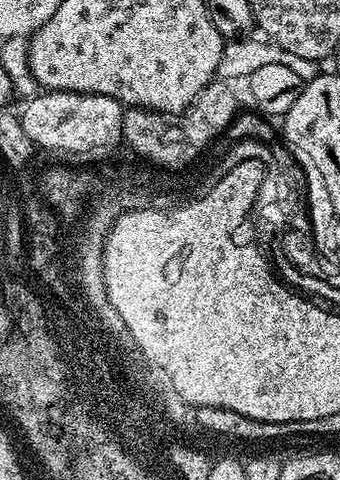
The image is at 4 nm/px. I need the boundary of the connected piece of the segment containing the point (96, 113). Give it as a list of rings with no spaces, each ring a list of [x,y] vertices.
[[[77,91],[36,93],[27,100],[18,118],[26,137],[40,150],[61,151],[64,155],[92,155],[119,144],[125,108],[114,97],[83,95]]]

